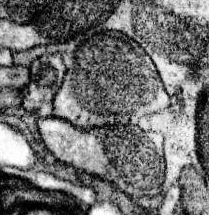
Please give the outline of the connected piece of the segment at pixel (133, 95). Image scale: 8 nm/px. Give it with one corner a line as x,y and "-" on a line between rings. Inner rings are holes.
101,32
75,50
75,62
67,70
53,98
53,116
71,122
79,130
107,124
137,124
139,118
169,108
169,96
155,64
145,50
121,32
-
93,56
103,56
103,62

